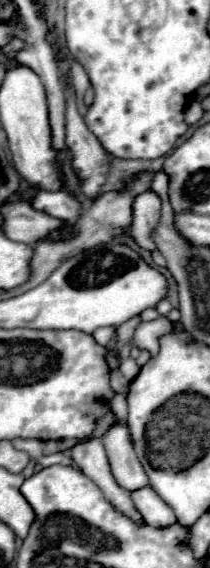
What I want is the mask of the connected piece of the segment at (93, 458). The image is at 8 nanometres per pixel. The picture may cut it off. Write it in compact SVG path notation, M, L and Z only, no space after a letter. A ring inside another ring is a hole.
M87 438L87 440L77 442L71 448L71 458L83 470L83 474L89 476L103 490L107 500L111 500L111 504L115 508L119 508L119 512L123 512L125 516L129 516L135 522L143 522L129 498L129 492L125 488L121 488L117 484L117 480L113 478L105 448L99 438Z

